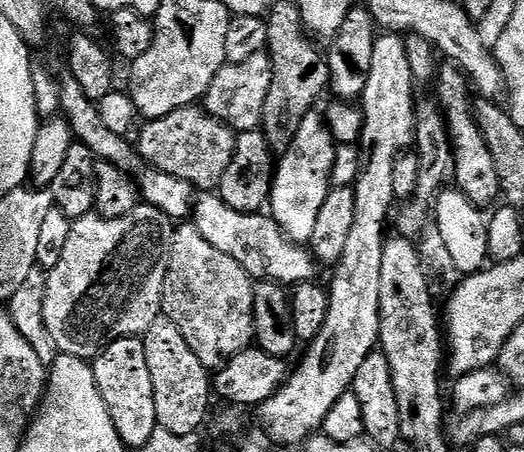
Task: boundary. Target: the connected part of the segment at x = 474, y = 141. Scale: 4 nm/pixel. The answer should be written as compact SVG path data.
M444 62L437 70L435 84L437 83L438 104L442 108L445 117L445 125L451 140L451 149L454 156L453 178L456 188L480 209L487 208L493 198L501 195L500 179L495 173L495 160L484 140L483 133L477 124L474 115L474 104L471 102L471 84L464 71L454 62Z

